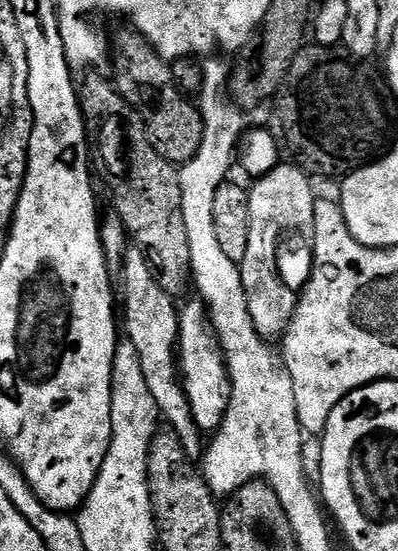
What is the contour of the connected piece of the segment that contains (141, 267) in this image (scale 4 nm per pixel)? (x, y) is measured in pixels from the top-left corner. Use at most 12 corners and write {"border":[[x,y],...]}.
{"border":[[141,249],[122,258],[120,313],[161,420],[204,453],[178,363],[179,306]]}

